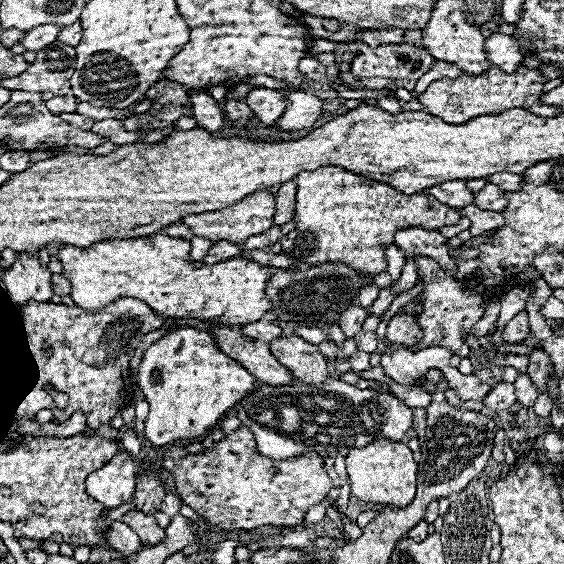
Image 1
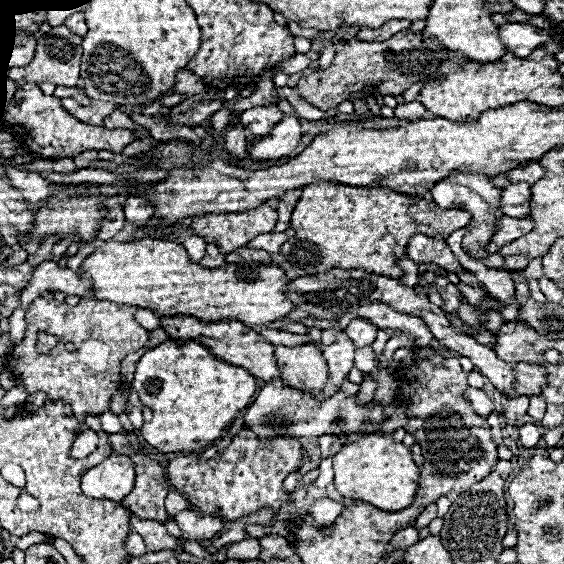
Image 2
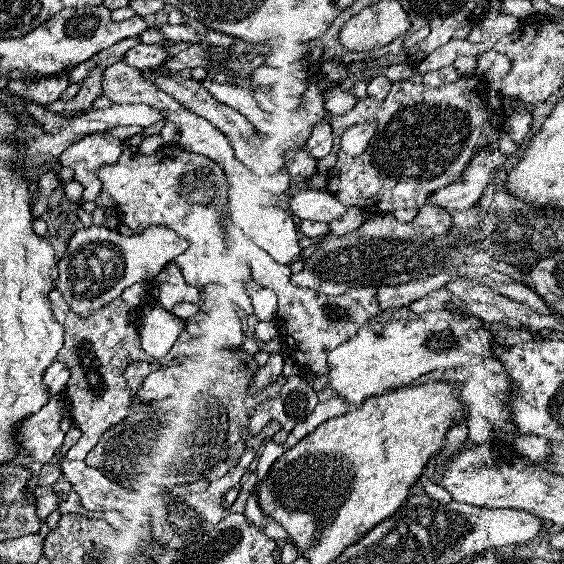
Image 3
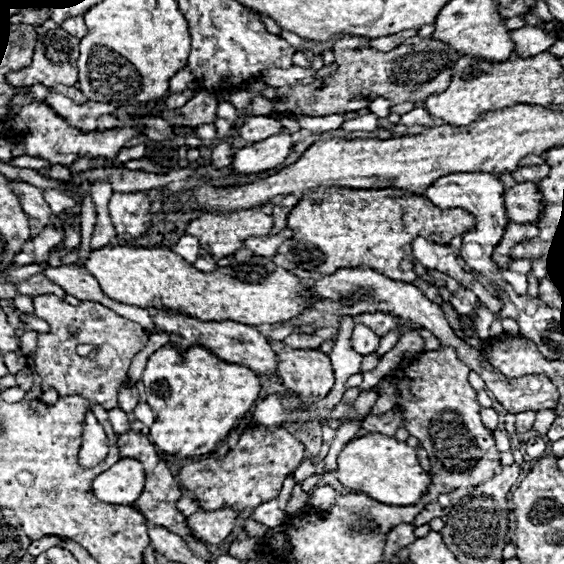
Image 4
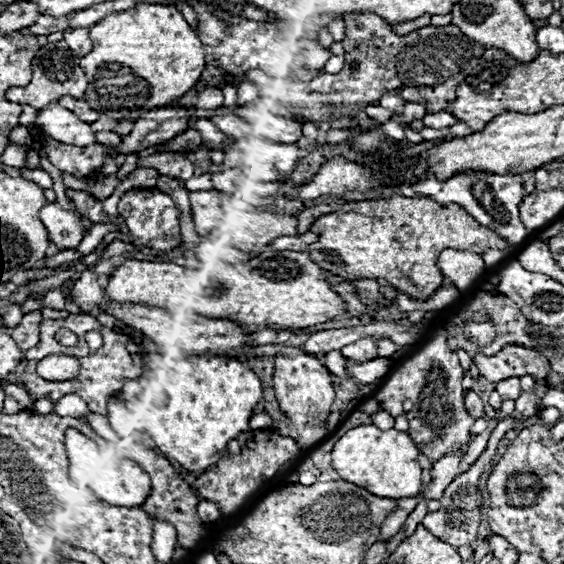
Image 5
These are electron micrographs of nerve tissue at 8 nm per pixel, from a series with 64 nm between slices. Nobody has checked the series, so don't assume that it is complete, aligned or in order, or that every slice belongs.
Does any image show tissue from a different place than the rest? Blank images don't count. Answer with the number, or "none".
3

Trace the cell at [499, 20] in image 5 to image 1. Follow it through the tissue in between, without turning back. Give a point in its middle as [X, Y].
[450, 36]

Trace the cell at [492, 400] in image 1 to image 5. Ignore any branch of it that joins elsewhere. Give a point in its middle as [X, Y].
[509, 390]

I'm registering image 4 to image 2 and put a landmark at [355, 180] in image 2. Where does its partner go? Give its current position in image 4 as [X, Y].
[353, 183]

